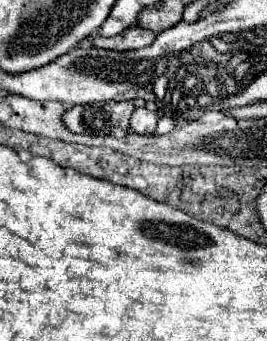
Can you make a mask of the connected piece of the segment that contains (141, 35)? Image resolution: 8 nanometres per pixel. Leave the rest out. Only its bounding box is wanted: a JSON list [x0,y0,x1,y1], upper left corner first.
[93,26,155,50]

